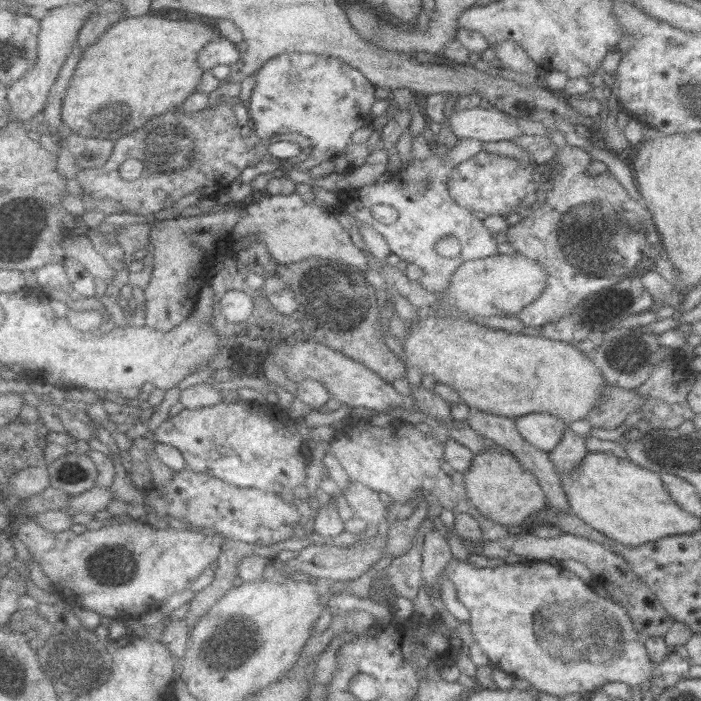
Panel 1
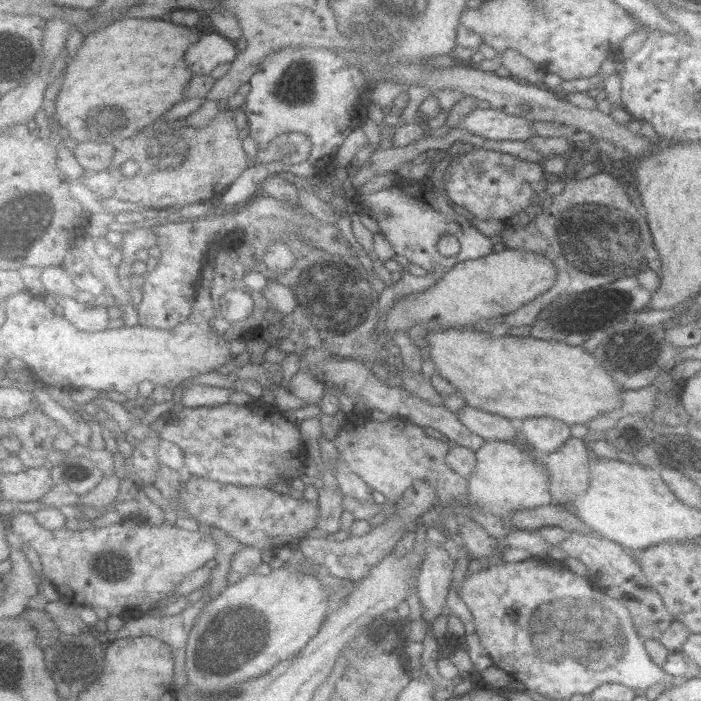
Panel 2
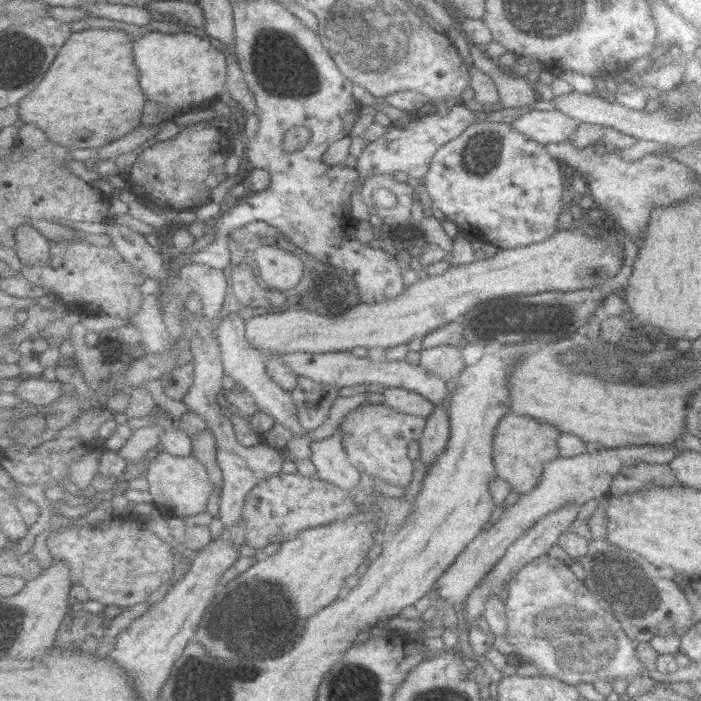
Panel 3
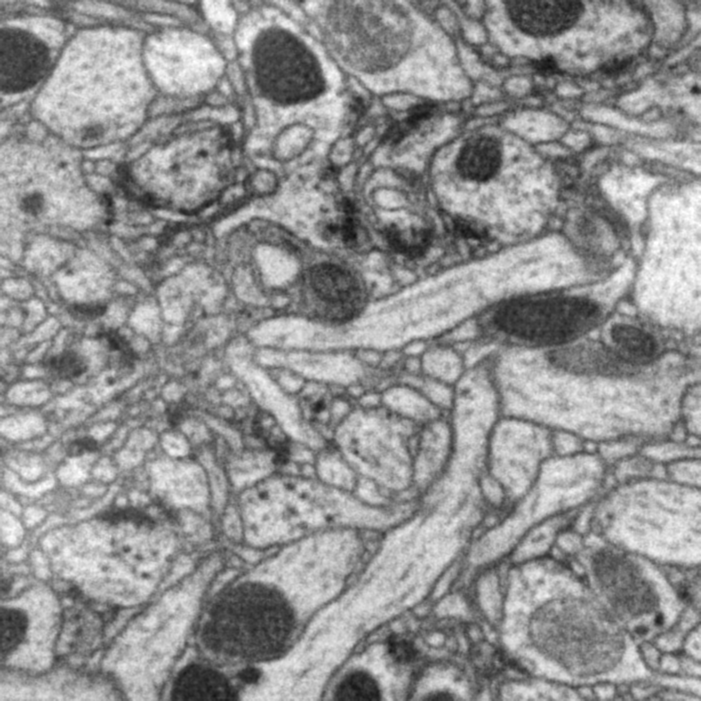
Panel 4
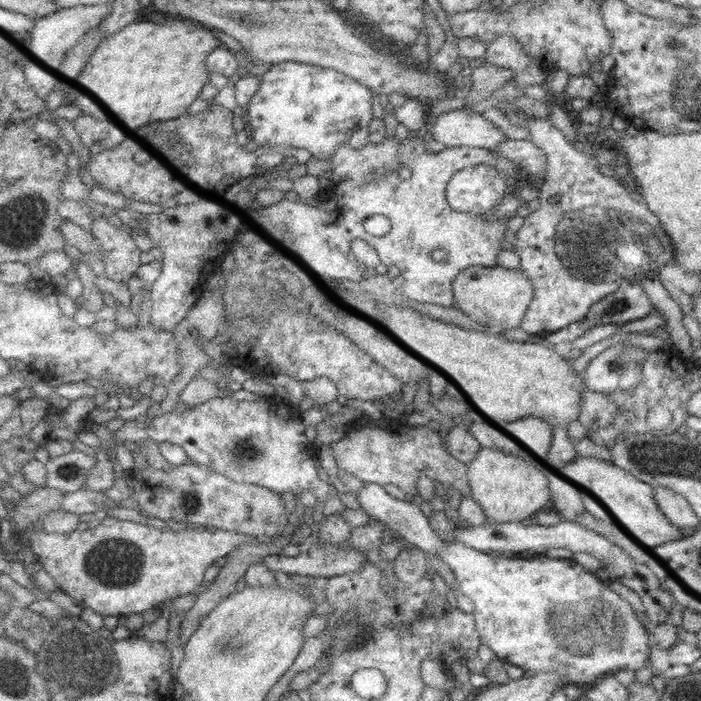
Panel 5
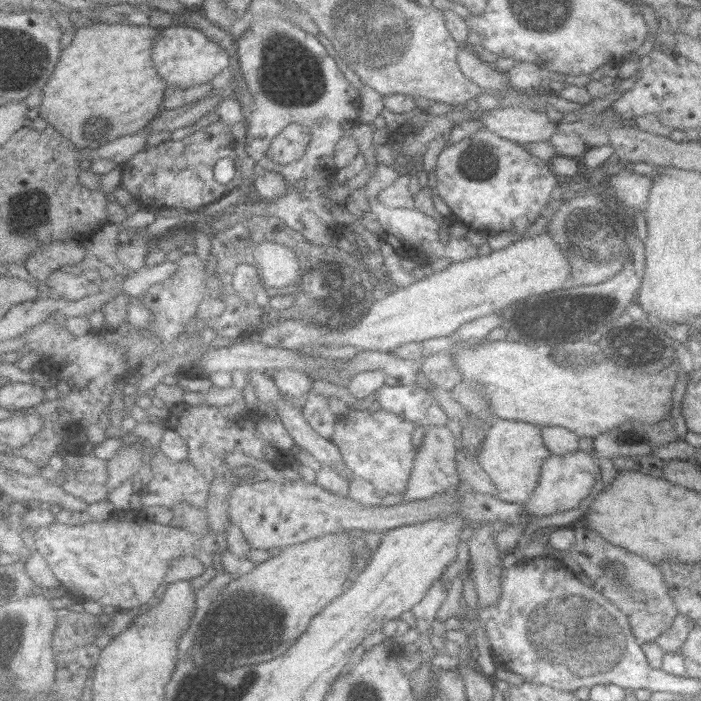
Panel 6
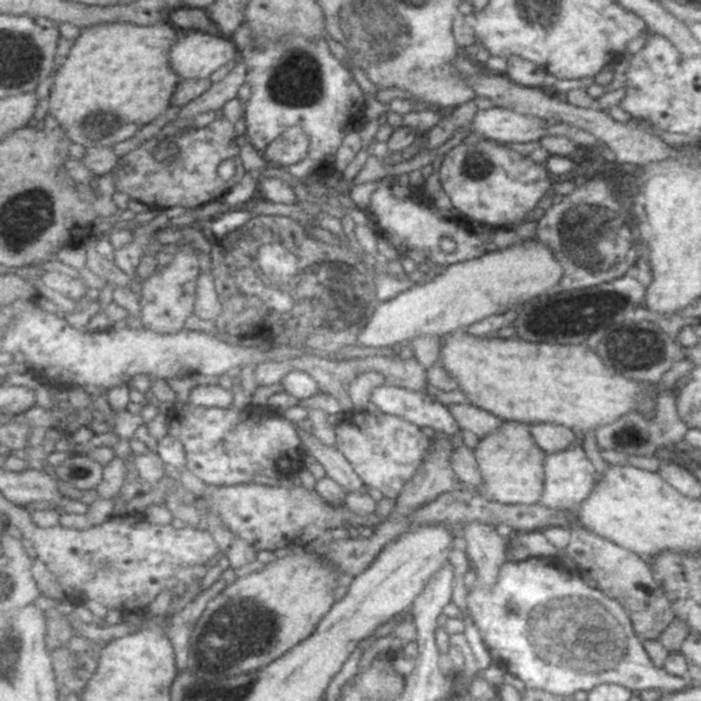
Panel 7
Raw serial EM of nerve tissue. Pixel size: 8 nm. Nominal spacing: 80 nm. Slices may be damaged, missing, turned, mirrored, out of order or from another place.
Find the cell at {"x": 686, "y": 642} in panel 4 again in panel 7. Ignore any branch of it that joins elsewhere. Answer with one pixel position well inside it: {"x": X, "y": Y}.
{"x": 697, "y": 647}

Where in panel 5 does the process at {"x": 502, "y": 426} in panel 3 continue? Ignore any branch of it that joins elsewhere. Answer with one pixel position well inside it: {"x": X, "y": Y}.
{"x": 509, "y": 489}

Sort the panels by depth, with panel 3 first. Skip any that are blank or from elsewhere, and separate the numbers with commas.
3, 4, 6, 7, 2, 1, 5

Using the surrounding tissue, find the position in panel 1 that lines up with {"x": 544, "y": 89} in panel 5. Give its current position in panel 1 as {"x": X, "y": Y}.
{"x": 548, "y": 85}

